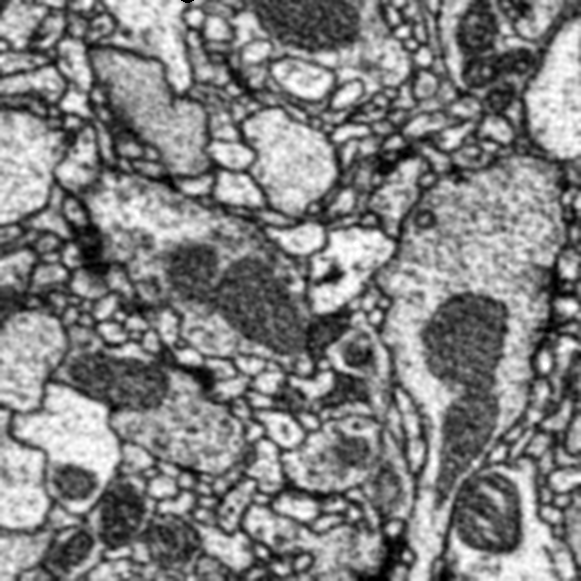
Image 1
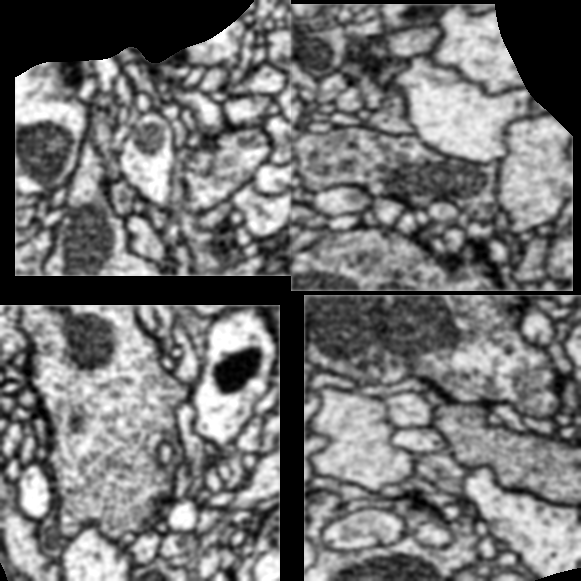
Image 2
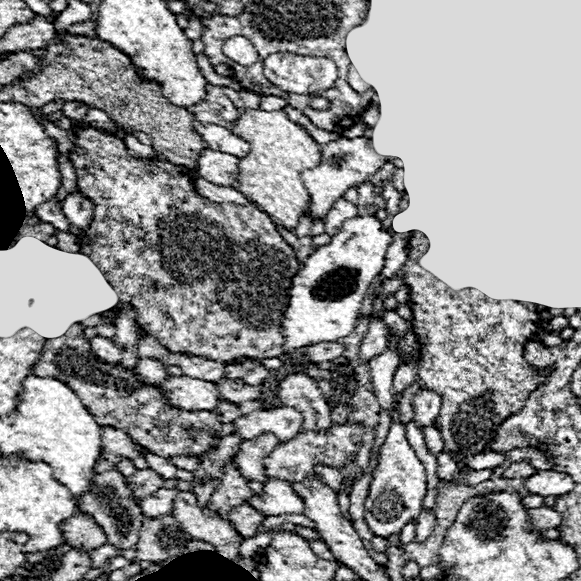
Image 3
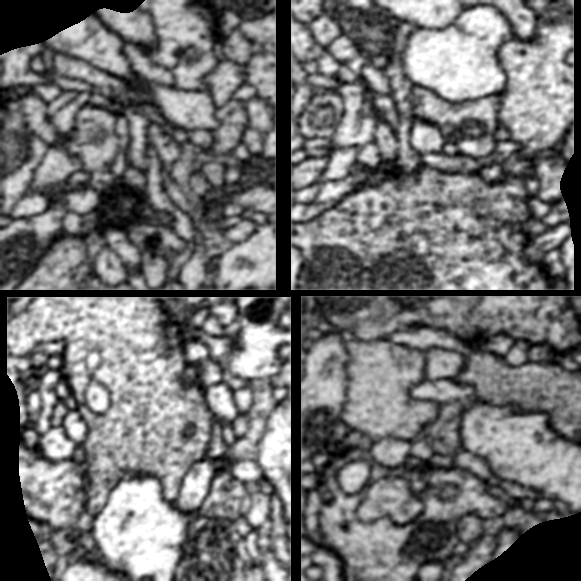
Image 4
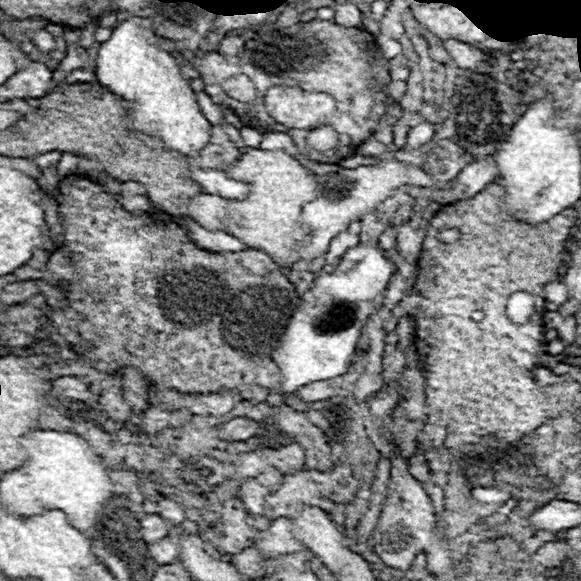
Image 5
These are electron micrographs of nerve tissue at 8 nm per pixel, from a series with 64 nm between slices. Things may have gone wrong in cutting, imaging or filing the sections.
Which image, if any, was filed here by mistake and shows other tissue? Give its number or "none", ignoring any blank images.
none

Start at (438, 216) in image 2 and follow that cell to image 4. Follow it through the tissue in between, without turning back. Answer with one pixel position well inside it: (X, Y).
(424, 137)

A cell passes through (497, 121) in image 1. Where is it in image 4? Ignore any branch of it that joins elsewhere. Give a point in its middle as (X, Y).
(193, 489)

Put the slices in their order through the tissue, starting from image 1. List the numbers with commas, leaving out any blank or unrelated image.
1, 2, 3, 5, 4

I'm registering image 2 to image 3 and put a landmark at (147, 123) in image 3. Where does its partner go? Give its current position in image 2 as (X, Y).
(503, 437)

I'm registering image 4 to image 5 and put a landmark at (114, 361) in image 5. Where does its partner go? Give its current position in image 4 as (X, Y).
(443, 190)

